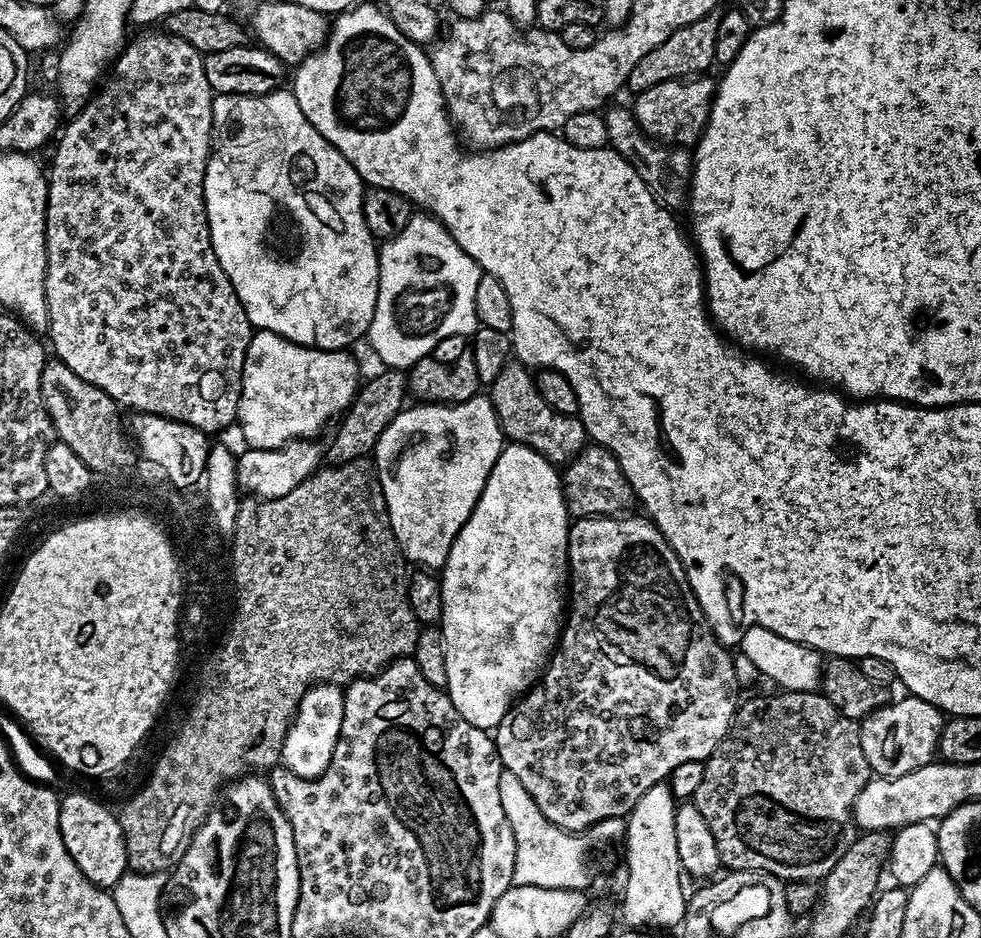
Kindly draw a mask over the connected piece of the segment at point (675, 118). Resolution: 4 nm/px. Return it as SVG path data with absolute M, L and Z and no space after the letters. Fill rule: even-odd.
M701 74L698 76L689 76L683 80L671 80L670 82L658 82L658 86L650 86L650 90L642 90L641 92L635 93L634 99L636 100L633 104L630 104L630 111L632 117L638 122L640 131L645 132L650 140L655 140L659 143L666 144L669 146L694 146L700 141L700 135L704 133L704 127L708 121L708 115L710 114L710 106L712 105L712 99L716 97L716 85L715 79L711 80L711 75Z

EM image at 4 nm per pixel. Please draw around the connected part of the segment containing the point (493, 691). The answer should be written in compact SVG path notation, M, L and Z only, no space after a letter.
M515 442L505 443L499 458L494 462L490 474L486 478L486 486L458 538L454 538L454 546L450 546L450 554L446 558L439 577L442 590L442 614L439 627L446 642L446 689L450 702L470 722L470 726L478 726L485 730L495 730L502 722L502 718L510 711L513 704L540 679L548 661L551 660L556 645L560 642L560 633L566 623L566 597L570 592L570 573L568 570L568 530L570 527L570 513L564 498L563 479L557 467L545 459L540 452L536 452L524 444Z

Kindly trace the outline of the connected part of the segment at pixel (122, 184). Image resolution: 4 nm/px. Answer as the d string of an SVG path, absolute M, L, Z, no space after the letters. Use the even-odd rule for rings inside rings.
M152 30L149 32L152 32L149 36L138 37L133 44L131 41L121 51L114 61L114 71L111 73L111 76L113 75L112 81L105 88L103 85L99 89L98 94L93 95L92 99L71 117L72 121L69 124L67 121L63 125L62 131L55 141L55 144L57 144L56 153L52 156L52 169L49 167L46 172L48 177L48 205L46 206L46 218L44 219L46 258L48 259L46 262L46 278L44 279L44 301L48 307L48 330L46 336L47 339L52 339L52 348L56 351L53 352L55 359L61 360L66 366L70 366L70 370L74 370L74 374L78 374L78 378L82 378L86 382L98 386L106 394L110 394L110 398L115 400L117 405L123 406L125 409L127 409L126 407L137 408L135 411L140 414L165 416L171 420L177 420L183 424L194 426L198 431L205 434L213 434L212 432L220 432L223 428L228 428L231 424L233 427L237 423L240 411L240 391L242 390L242 370L246 362L246 350L252 341L254 329L246 318L246 310L242 310L242 302L238 302L238 294L234 294L234 286L230 286L230 278L226 278L226 270L222 270L222 266L218 262L218 254L214 254L214 246L210 238L210 230L208 229L208 215L204 205L204 171L212 151L212 101L214 93L210 82L206 82L204 56L198 50L194 50L194 46L190 46L190 42L185 42L185 40L177 36L169 36L167 31Z

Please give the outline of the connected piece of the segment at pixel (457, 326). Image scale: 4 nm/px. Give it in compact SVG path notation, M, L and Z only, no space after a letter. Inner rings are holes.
M414 214L406 226L394 238L379 245L380 277L378 278L378 302L374 306L374 318L366 333L366 340L372 343L376 356L385 369L407 370L418 363L424 356L431 356L437 351L443 340L451 336L471 337L478 327L474 310L474 290L482 275L480 268L454 242L454 238L444 229L443 224L431 214ZM430 282L452 282L456 292L456 304L452 316L444 316L440 324L426 338L406 338L398 332L392 320L392 298L406 286L420 286Z

